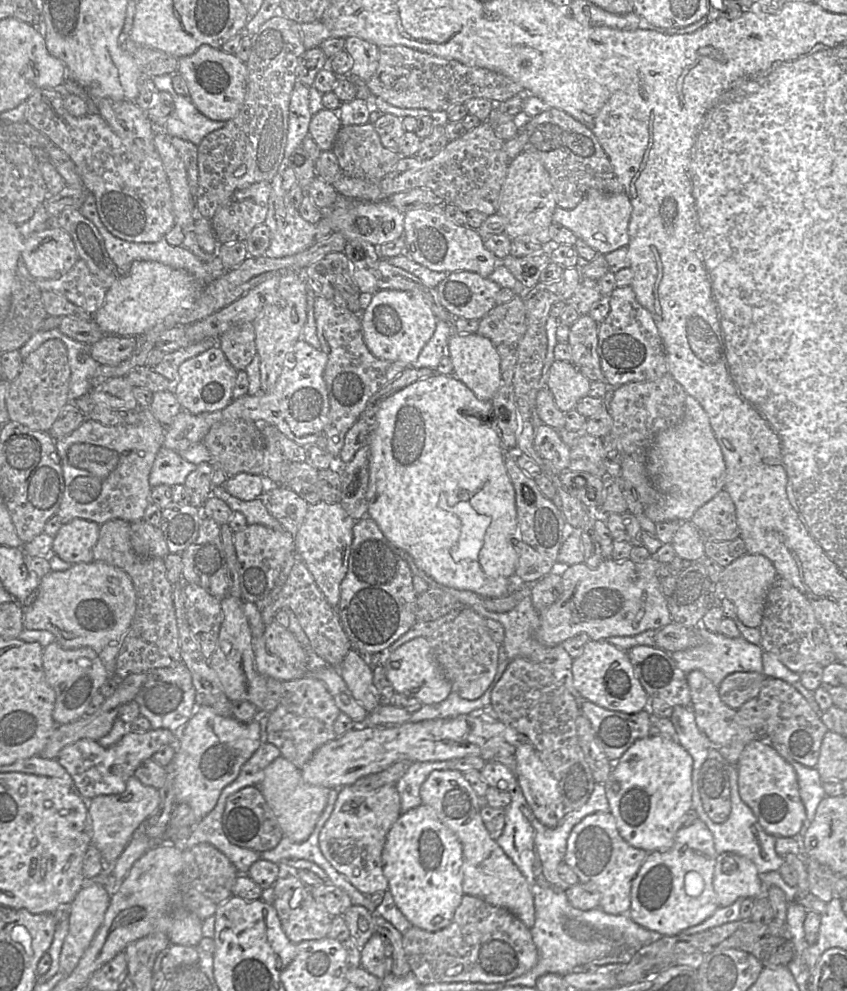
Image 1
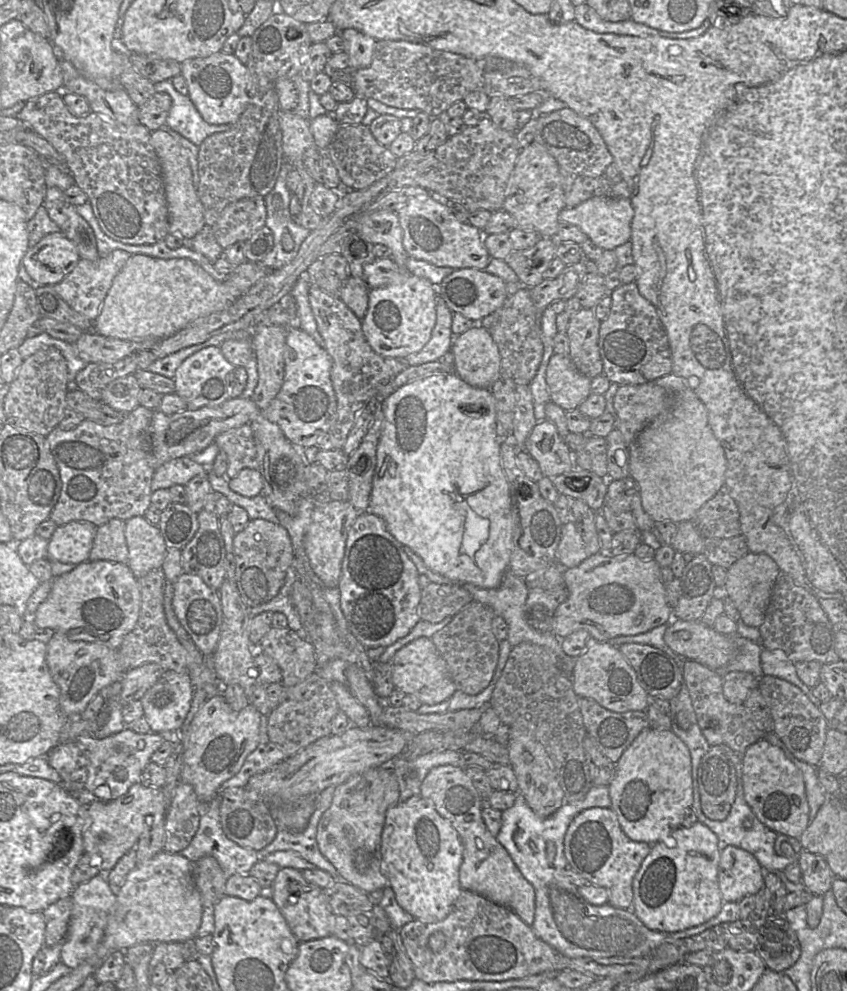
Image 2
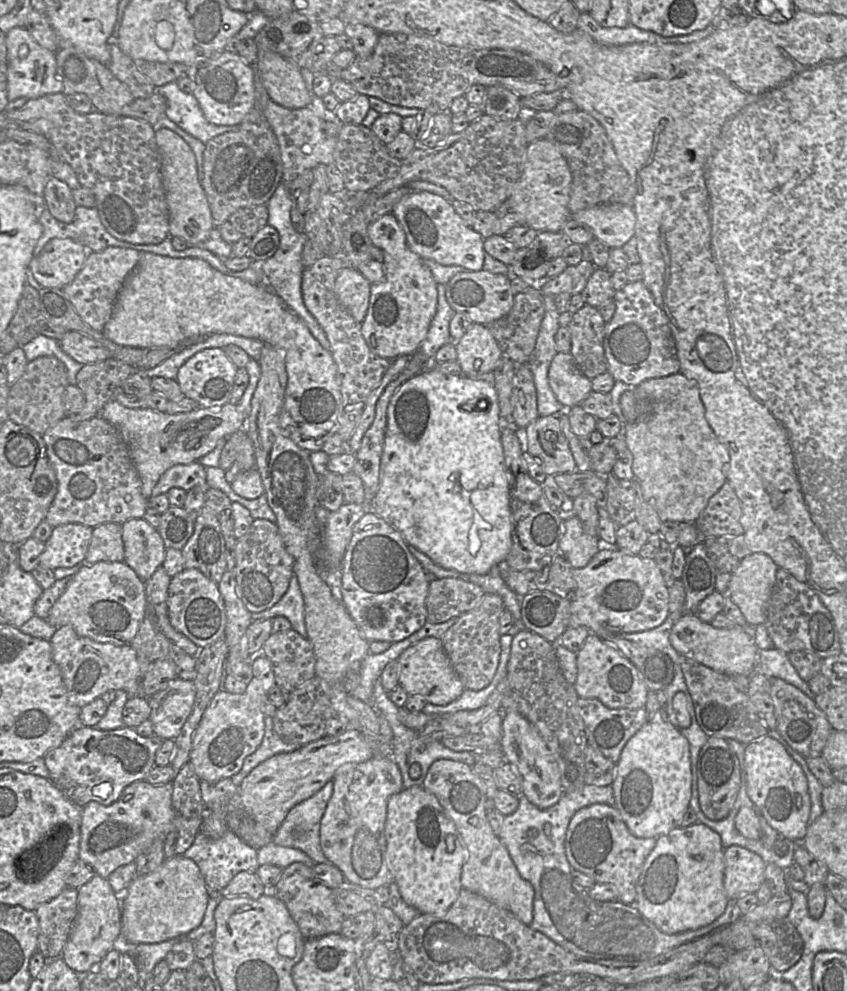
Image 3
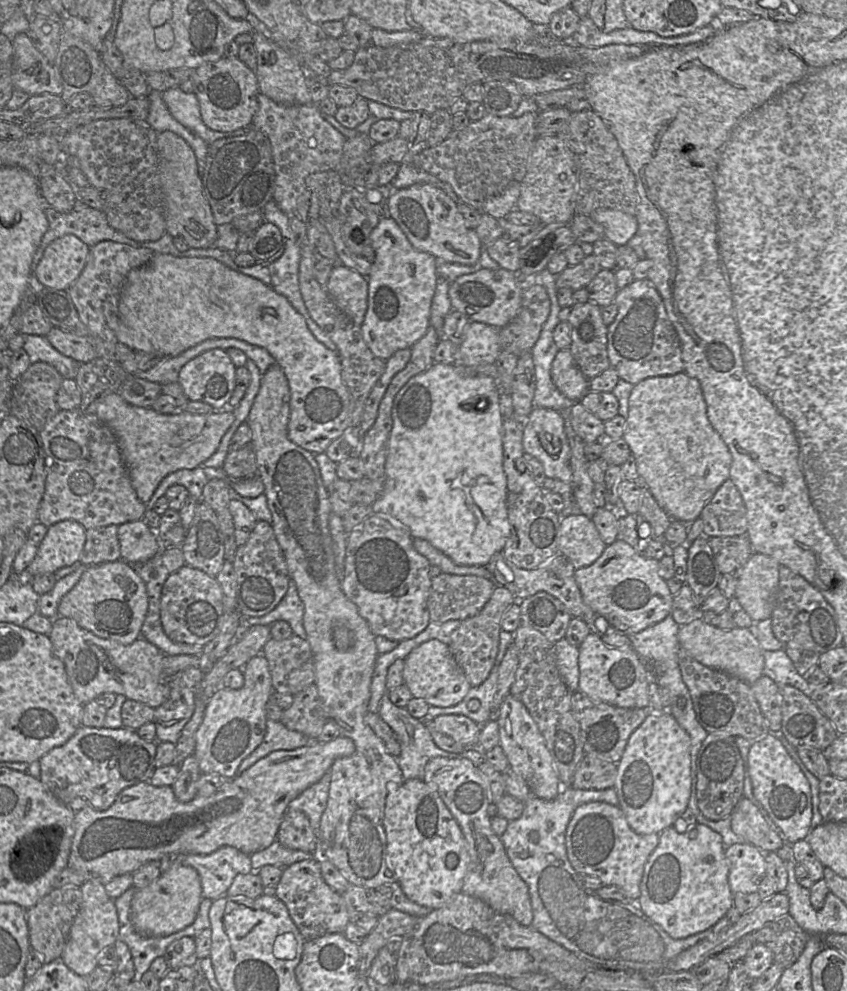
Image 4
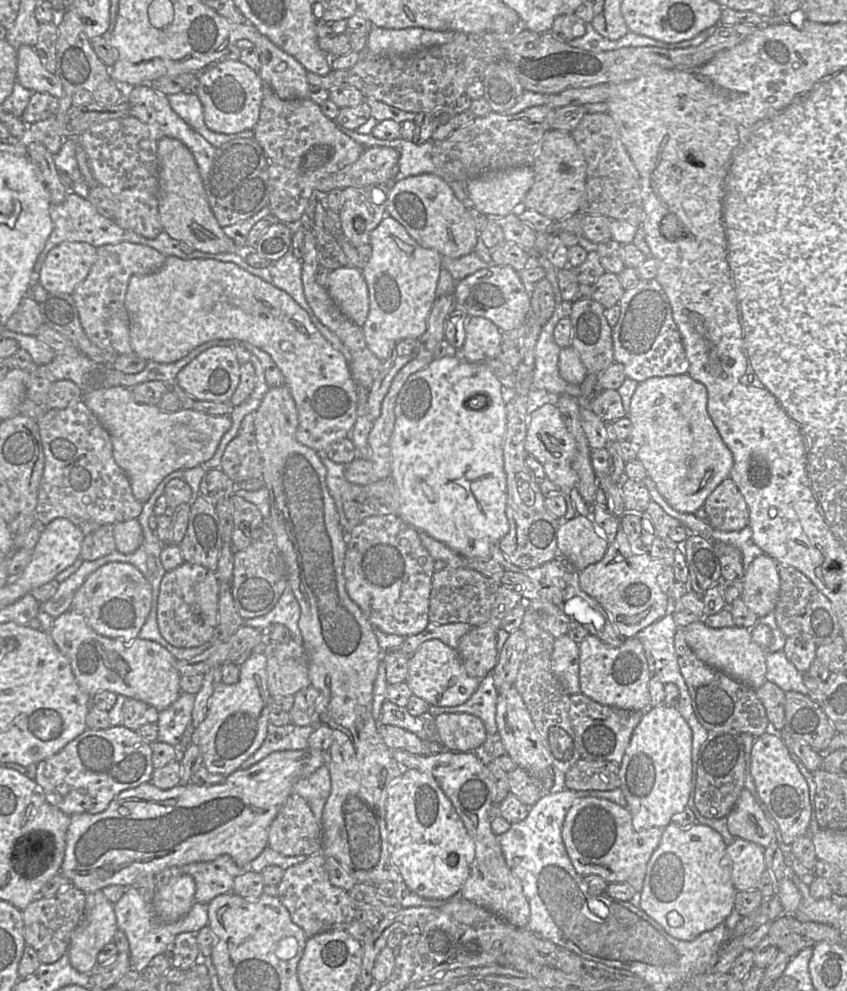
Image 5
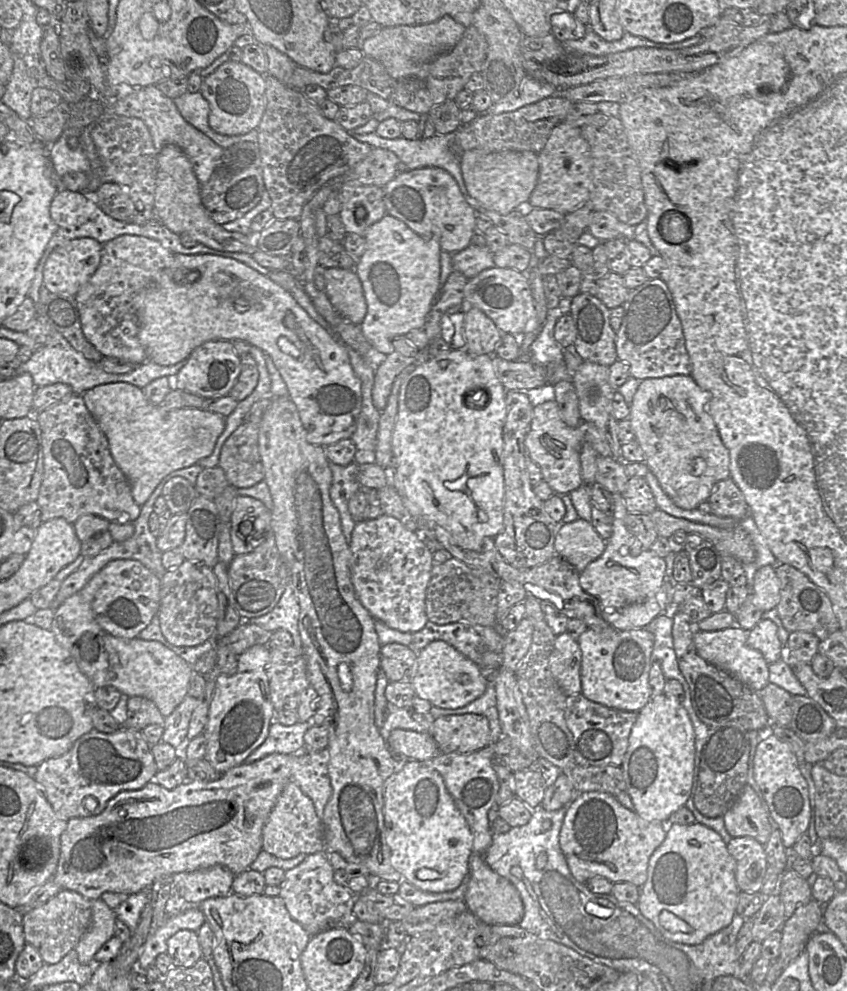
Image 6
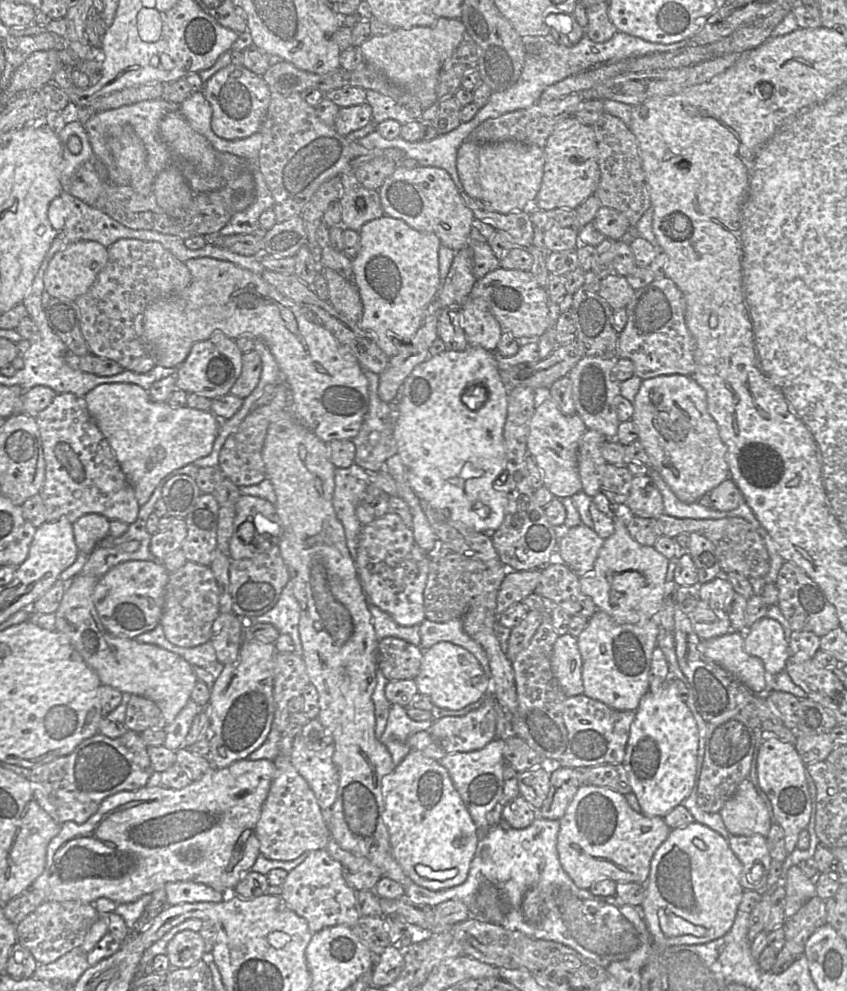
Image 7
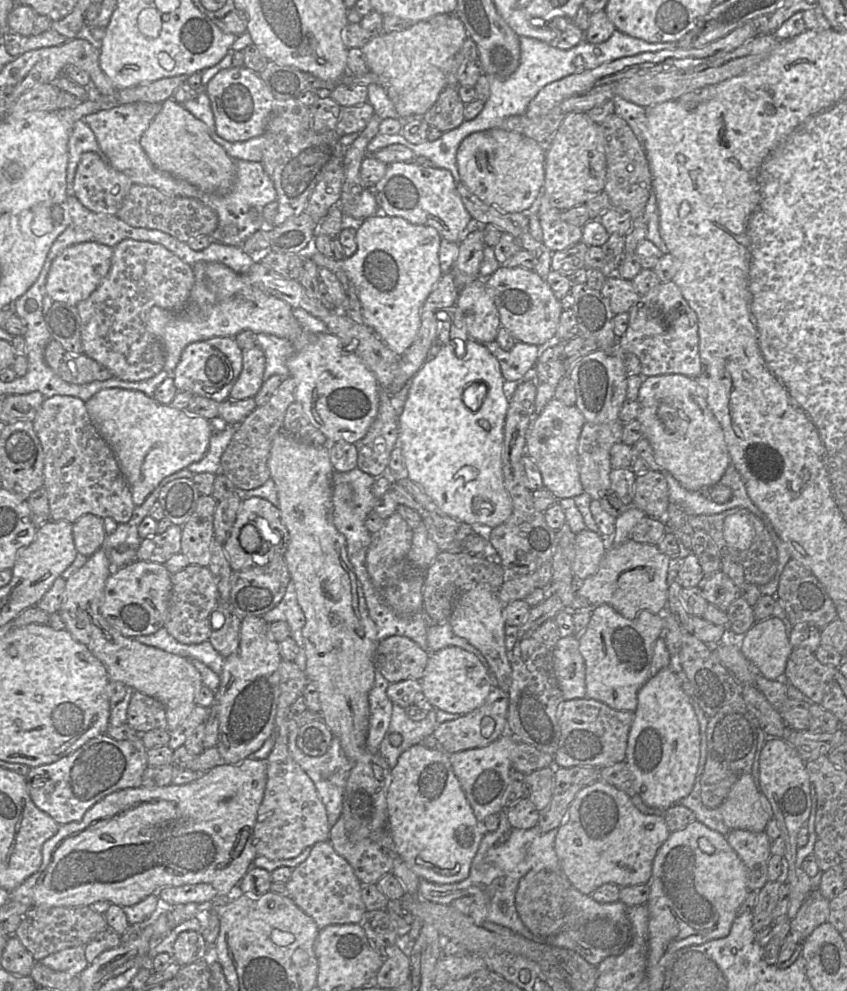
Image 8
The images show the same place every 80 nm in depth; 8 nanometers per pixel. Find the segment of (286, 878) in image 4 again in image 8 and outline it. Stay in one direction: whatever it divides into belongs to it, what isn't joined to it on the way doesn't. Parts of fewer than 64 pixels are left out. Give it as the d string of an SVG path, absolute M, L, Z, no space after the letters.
M326 840L316 843L305 861L292 869L286 883L287 896L317 924L319 929L335 924L357 924L366 912L361 897L362 883L356 877L350 864L340 856Z

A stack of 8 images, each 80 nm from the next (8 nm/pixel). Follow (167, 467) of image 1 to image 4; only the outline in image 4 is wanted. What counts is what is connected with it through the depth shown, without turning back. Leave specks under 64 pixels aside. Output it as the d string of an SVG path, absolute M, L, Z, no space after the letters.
M198 466L194 469L181 469L167 475L158 485L150 500L146 503L146 512L153 510L156 501L165 495L167 489L172 485L184 486L190 496L195 500L202 500L203 487L207 483L204 467Z

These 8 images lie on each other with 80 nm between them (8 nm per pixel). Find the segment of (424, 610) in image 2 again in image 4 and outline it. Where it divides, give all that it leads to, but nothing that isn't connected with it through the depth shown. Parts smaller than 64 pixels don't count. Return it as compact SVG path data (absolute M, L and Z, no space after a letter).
M441 572L432 578L428 597L431 622L465 620L477 615L490 599L496 584L477 575Z

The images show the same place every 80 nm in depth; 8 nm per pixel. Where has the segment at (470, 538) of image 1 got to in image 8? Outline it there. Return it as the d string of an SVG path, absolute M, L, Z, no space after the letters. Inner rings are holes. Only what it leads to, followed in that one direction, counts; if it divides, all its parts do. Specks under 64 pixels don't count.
M468 339L466 342L466 352L462 357L455 354L453 345L444 344L435 357L429 357L421 366L417 373L411 379L411 385L408 396L401 415L398 418L398 440L397 446L400 447L405 466L408 472L408 478L420 484L430 498L440 507L440 509L448 516L469 524L471 527L481 527L482 532L491 530L498 525L504 523L512 513L512 501L504 485L504 474L502 471L502 451L504 447L504 426L506 415L509 407L509 386L502 375L500 364L497 358L488 350L486 345ZM475 383L483 383L486 385L486 397L477 410L469 408L463 400L464 390Z

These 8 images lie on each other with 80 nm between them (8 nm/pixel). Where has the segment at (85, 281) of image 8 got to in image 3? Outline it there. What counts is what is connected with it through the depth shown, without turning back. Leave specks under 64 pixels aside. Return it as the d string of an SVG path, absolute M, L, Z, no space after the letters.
M72 238L49 240L38 255L33 256L29 269L42 288L63 288L71 283L83 267L89 251Z

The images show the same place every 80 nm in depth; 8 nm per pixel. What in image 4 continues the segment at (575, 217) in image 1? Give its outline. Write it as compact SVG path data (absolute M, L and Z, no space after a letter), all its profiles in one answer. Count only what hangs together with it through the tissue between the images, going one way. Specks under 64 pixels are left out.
M600 208L590 214L590 217L605 229L605 238L618 247L626 245L638 231L636 216L622 211Z

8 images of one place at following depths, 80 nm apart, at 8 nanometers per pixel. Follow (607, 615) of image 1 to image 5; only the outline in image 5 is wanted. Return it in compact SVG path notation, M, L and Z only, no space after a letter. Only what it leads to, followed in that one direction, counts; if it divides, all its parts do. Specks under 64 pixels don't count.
M619 528L603 558L579 572L579 585L604 608L625 638L634 637L668 613L669 598L657 581L663 568L663 559L654 559L649 553L634 554L627 535Z

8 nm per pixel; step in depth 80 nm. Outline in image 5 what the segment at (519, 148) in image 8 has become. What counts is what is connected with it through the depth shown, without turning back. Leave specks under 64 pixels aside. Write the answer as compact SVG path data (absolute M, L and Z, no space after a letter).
M531 166L488 173L469 180L468 196L474 207L485 215L503 217L512 212L534 184L535 173Z

